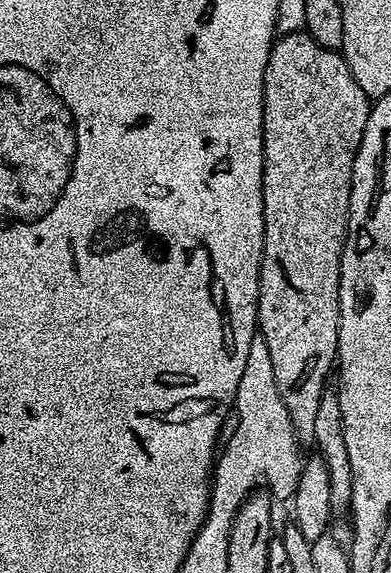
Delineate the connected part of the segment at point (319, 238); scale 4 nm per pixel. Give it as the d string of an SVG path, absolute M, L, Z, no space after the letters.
M305 30L291 31L283 34L281 37L275 38L274 47L270 50L268 57L268 65L264 69L264 97L262 98L262 200L264 201L264 245L262 246L262 268L258 274L258 326L257 334L264 341L264 345L268 345L268 354L272 356L272 370L276 372L276 389L280 389L280 397L284 400L284 409L288 409L288 417L292 417L292 429L296 433L299 444L310 445L314 442L314 433L316 431L316 412L320 406L320 397L328 389L326 378L331 378L332 368L335 366L338 357L338 282L340 281L340 265L342 264L342 247L346 243L346 222L348 221L348 213L350 212L350 182L352 181L352 169L356 161L356 153L360 149L360 141L364 137L364 125L368 125L368 113L372 106L372 101L364 93L364 89L360 89L360 85L356 85L356 77L352 77L352 73L346 64L346 58L338 51L329 51L324 49L324 45L320 45L316 41L312 41L312 37L306 34Z

